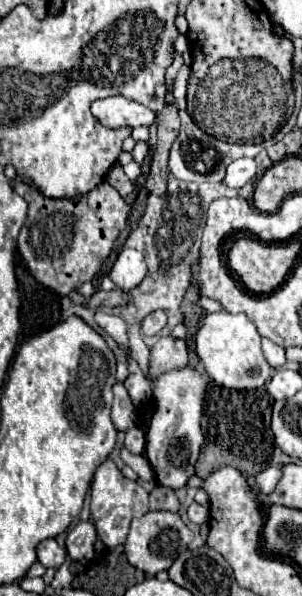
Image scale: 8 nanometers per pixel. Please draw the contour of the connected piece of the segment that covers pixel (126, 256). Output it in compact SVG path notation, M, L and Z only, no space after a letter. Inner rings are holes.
M125 247L119 253L119 257L117 257L117 261L115 261L109 277L117 283L119 289L129 291L129 289L137 287L143 281L145 273L147 273L145 255L141 251L137 251L137 249Z

